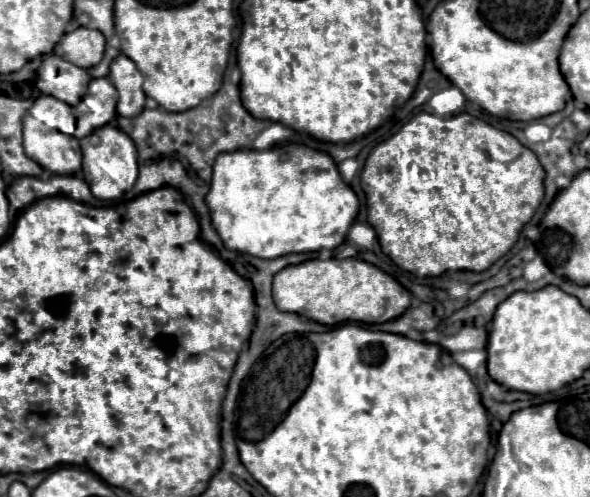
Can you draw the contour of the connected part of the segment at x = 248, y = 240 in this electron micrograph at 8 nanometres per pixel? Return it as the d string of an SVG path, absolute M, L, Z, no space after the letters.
M289 143L287 147L273 147L273 149L265 149L265 151L257 151L257 149L239 149L239 151L229 151L229 153L221 153L215 159L213 165L213 177L211 177L211 189L205 197L205 203L211 211L211 223L215 227L215 231L219 233L223 245L231 251L239 251L239 253L249 253L253 257L261 257L261 259L275 259L281 255L289 255L289 253L311 253L311 251L319 251L319 249L335 249L337 245L343 243L347 229L351 227L351 223L357 217L357 209L359 209L359 199L353 193L353 189L349 185L345 185L345 181L339 175L339 169L335 165L335 161L331 161L331 157L327 153L319 153L307 145L297 145L297 143Z

